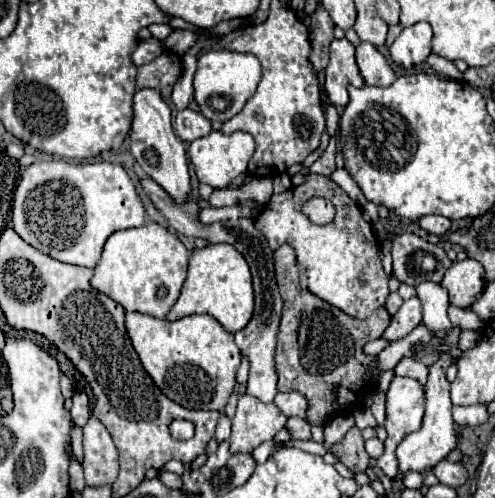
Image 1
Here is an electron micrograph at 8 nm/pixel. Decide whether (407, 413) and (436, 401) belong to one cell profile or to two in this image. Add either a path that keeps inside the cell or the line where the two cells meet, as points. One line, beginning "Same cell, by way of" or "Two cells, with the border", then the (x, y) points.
Two cells, with the border (394, 480), (398, 472), (397, 446), (409, 434), (416, 432), (422, 426), (426, 408), (424, 392)

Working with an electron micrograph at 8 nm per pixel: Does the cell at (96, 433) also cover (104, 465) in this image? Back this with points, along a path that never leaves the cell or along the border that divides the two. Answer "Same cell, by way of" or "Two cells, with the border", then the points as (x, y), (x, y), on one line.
Same cell, by way of (89, 454)

